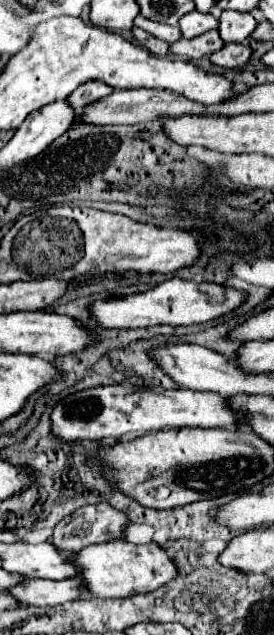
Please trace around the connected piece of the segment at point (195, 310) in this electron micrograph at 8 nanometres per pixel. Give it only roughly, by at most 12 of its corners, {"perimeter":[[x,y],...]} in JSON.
{"perimeter":[[174,277],[94,301],[98,325],[206,323],[246,293]]}

